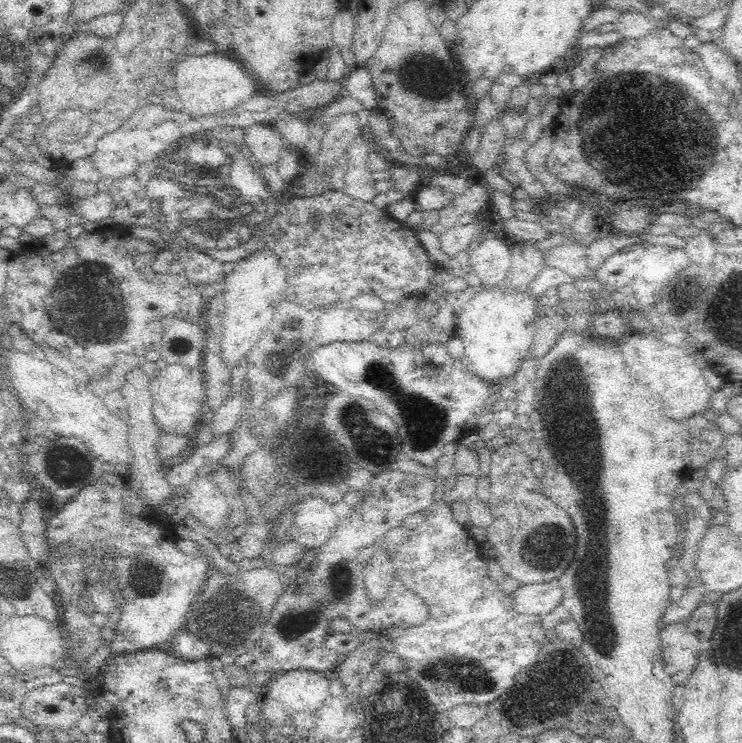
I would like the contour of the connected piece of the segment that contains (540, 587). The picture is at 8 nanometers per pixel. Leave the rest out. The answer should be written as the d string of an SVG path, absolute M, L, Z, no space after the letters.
M557 580L522 585L514 592L514 604L519 614L544 617L563 602L563 596Z

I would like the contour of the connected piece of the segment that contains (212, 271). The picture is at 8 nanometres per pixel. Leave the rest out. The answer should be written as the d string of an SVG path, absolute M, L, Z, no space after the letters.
M183 248L177 255L184 265L184 276L193 285L206 284L216 287L222 283L224 279L224 264L214 259L214 257L204 254L202 251L192 250L191 248Z

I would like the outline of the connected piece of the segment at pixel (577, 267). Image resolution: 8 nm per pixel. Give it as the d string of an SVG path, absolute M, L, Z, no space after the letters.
M565 243L554 247L548 264L556 266L566 275L578 279L589 272L588 254L588 246L578 243Z

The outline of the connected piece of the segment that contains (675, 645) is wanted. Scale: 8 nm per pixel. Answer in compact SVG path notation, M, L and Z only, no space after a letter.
M683 622L661 628L659 638L666 673L675 682L676 688L682 688L699 662L699 653L696 647L698 639L690 634Z

